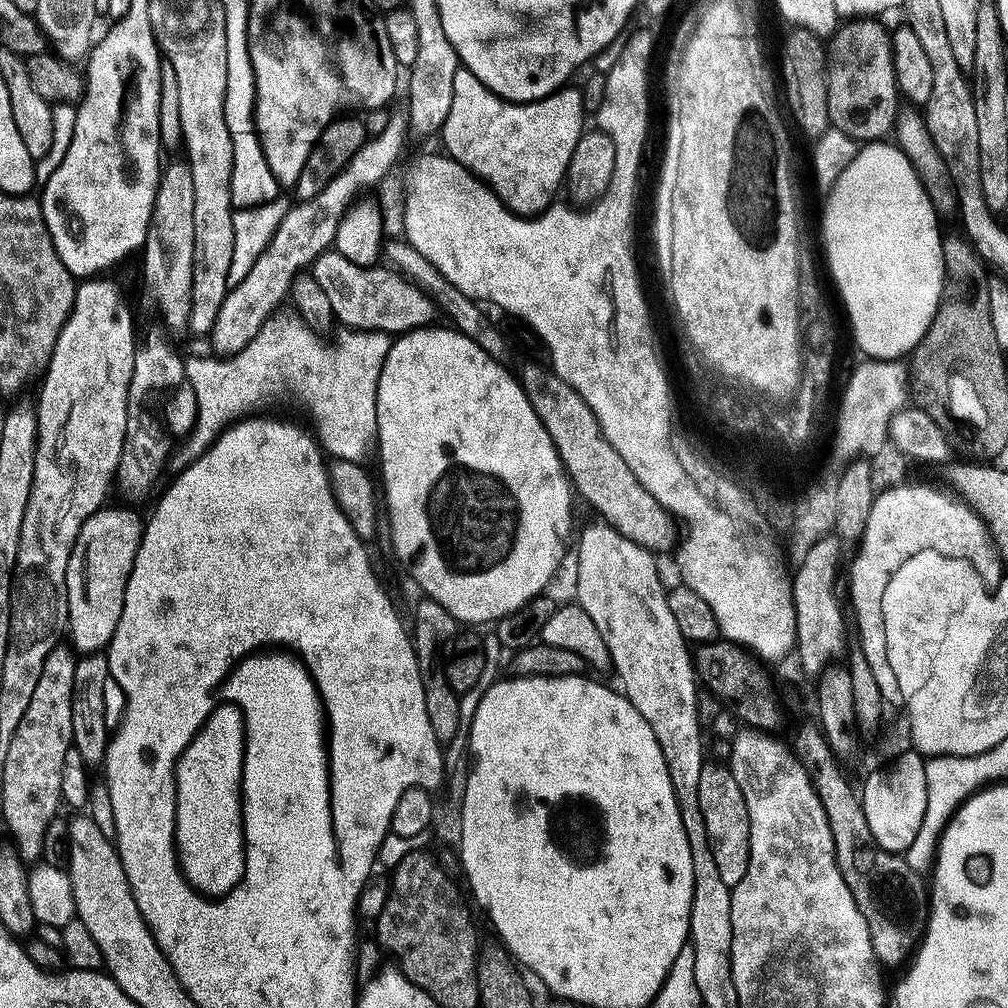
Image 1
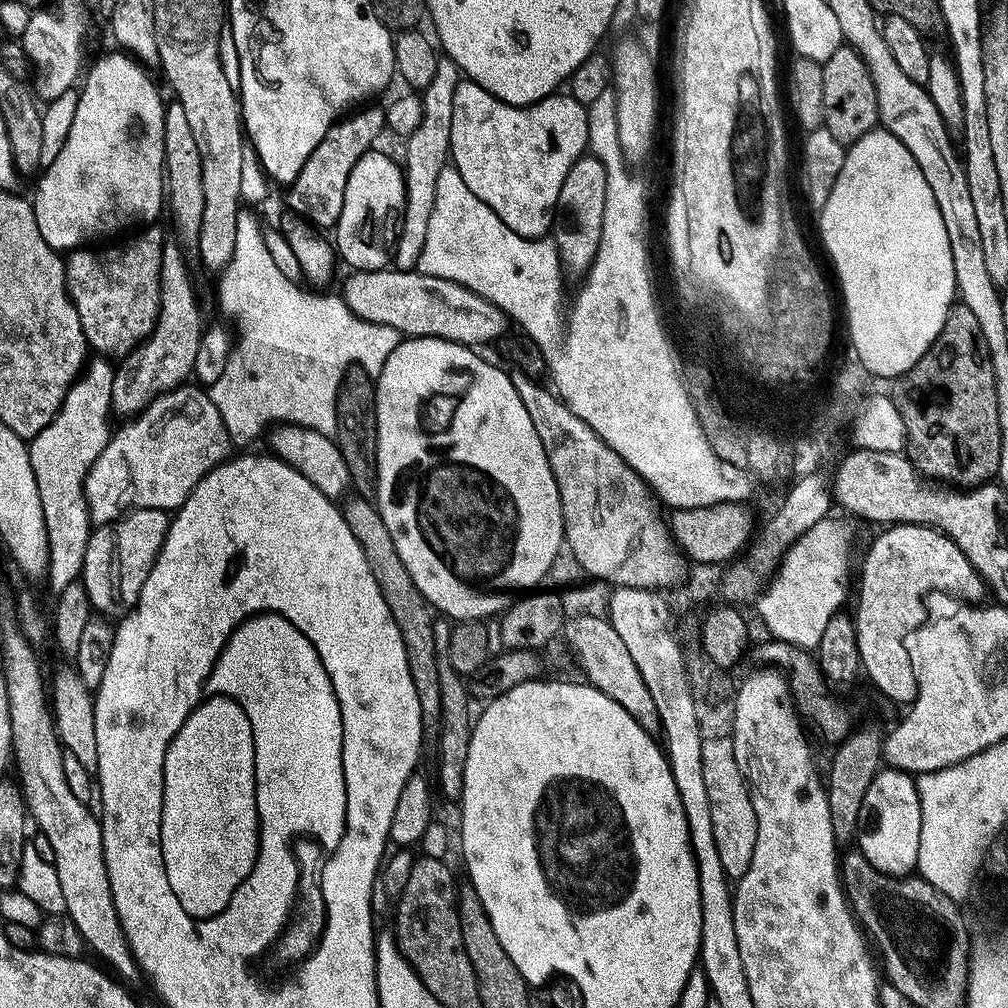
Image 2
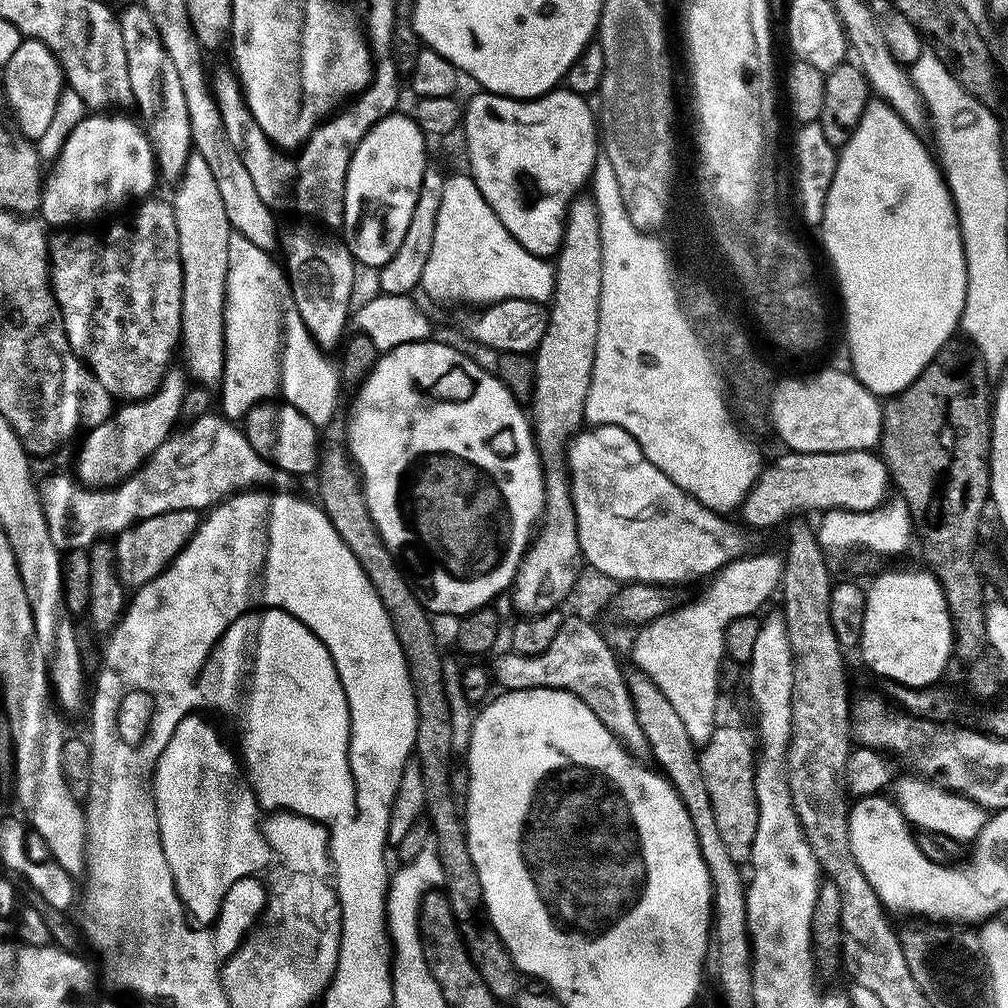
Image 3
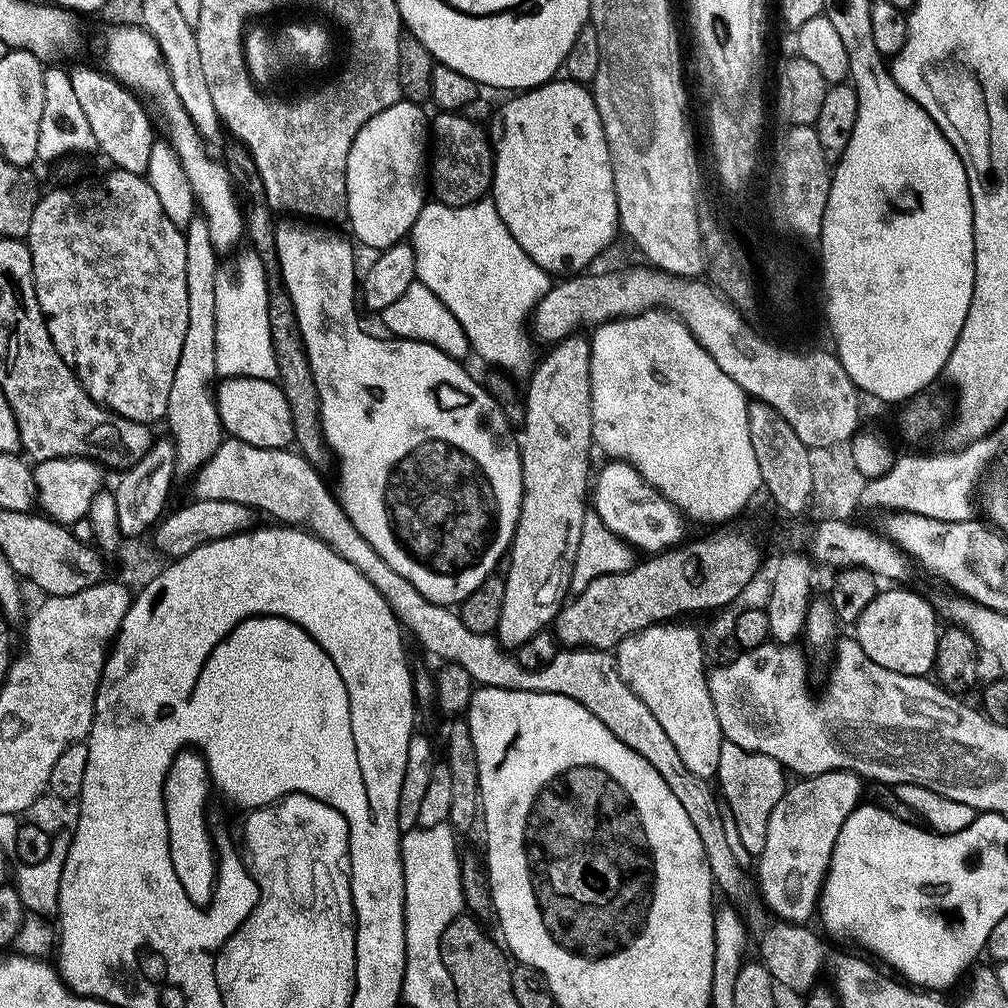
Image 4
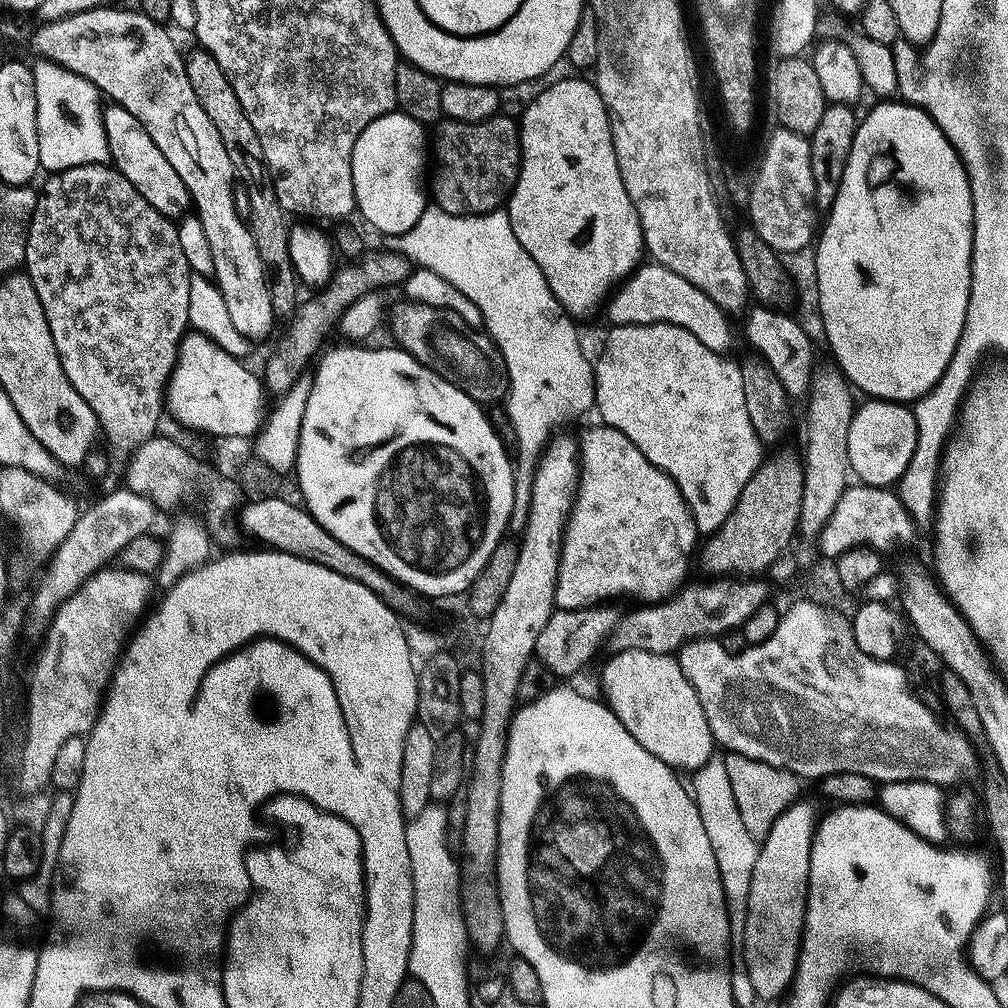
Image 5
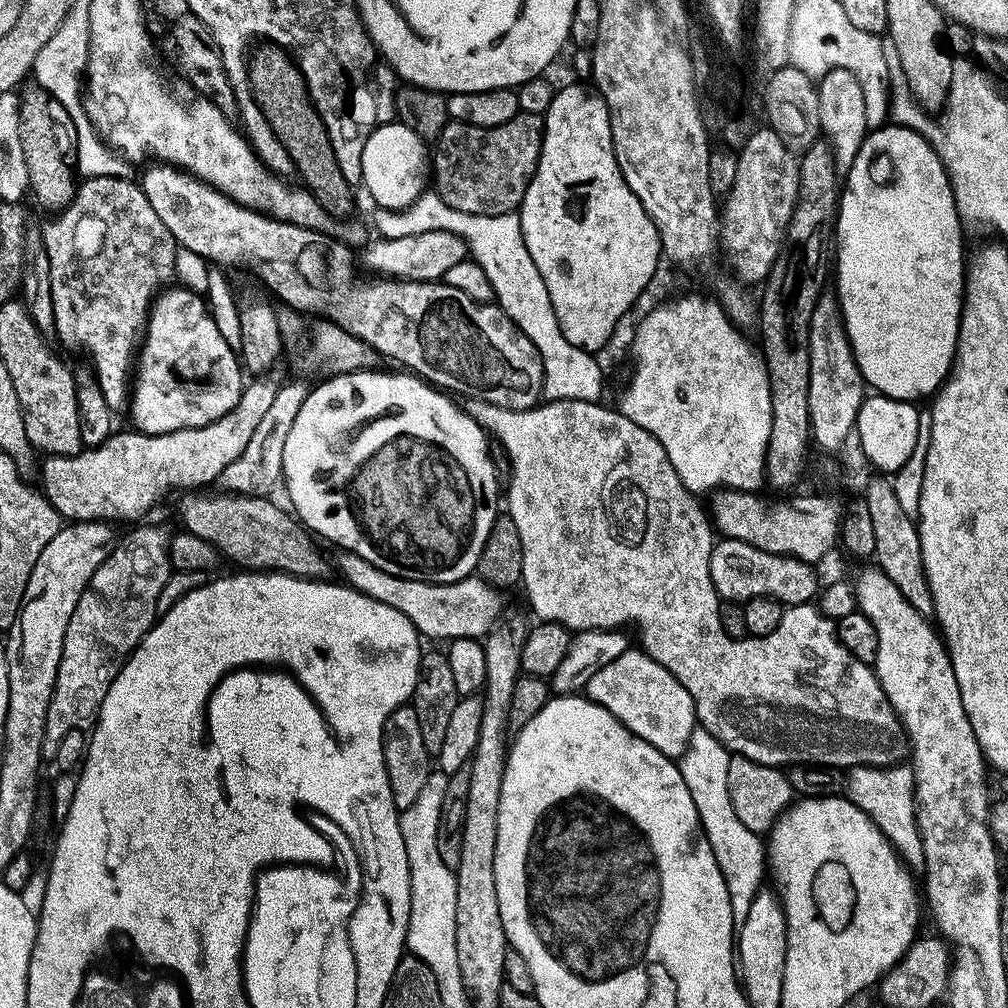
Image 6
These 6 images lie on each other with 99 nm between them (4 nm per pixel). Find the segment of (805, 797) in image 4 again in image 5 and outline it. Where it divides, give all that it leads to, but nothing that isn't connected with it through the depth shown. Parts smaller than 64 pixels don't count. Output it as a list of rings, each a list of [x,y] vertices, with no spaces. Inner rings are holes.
[[[804,803],[793,804],[782,818],[778,818],[774,830],[770,830],[761,843],[758,866],[754,866],[754,882],[750,882],[748,920],[742,933],[742,964],[761,997],[783,997],[795,981],[796,965],[800,963],[804,919],[808,916],[812,844],[816,841],[818,827],[815,806]]]

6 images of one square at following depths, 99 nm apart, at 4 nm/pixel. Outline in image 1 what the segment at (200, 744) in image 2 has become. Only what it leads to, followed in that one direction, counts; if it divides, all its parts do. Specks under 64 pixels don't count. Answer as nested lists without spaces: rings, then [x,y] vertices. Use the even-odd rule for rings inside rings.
[[[220,705],[202,730],[191,739],[176,769],[178,810],[176,811],[176,845],[180,865],[189,887],[208,899],[224,899],[241,883],[245,874],[244,848],[244,766],[245,718],[239,707]]]

